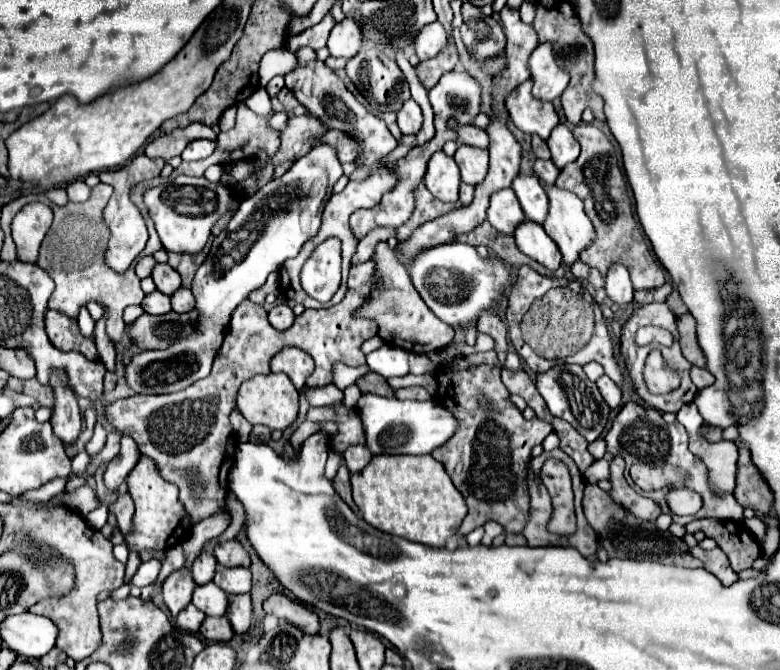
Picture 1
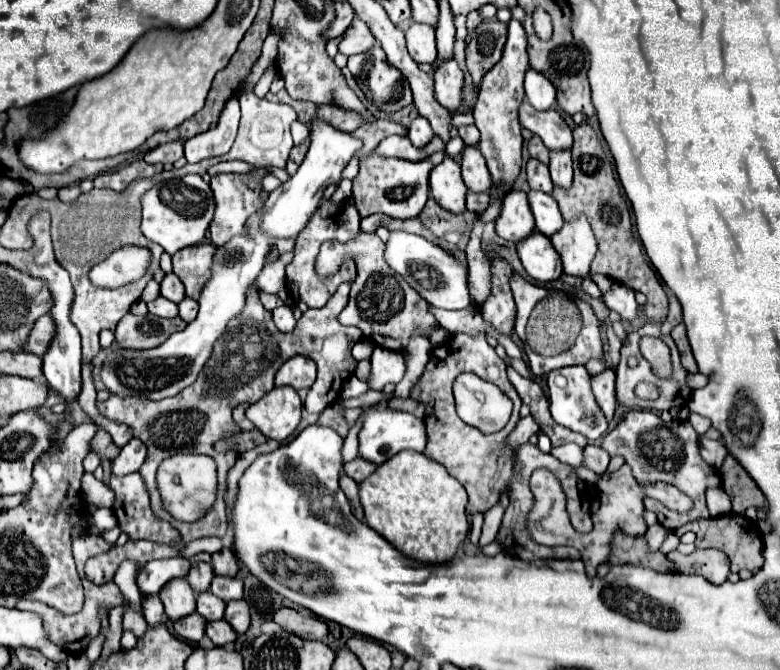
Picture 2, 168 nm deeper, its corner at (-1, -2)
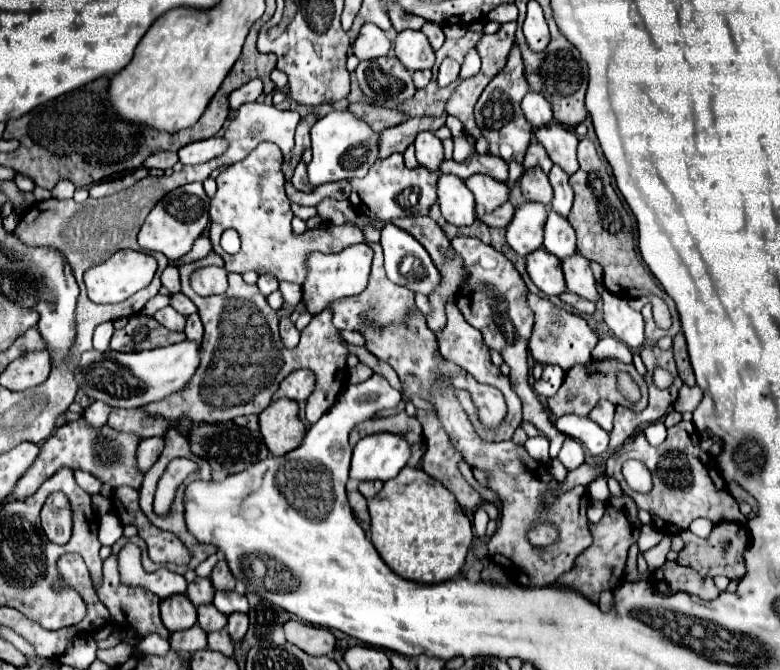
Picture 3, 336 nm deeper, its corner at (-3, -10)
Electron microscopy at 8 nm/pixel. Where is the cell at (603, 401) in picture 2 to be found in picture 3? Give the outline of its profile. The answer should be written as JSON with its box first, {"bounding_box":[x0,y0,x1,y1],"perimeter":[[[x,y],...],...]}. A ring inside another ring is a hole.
{"bounding_box":[589,400,615,432],"perimeter":[[[601,400],[601,402],[597,402],[597,406],[591,410],[589,418],[593,418],[603,430],[611,432],[611,428],[613,428],[613,412],[615,412],[615,404],[611,404],[609,400]]]}

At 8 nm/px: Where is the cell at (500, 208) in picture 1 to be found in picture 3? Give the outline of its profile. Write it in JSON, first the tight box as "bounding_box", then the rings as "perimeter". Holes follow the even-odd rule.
{"bounding_box":[507,202,547,256],"perimeter":[[[523,202],[515,208],[513,220],[507,226],[507,244],[519,254],[527,256],[543,244],[543,224],[547,208],[537,202]]]}

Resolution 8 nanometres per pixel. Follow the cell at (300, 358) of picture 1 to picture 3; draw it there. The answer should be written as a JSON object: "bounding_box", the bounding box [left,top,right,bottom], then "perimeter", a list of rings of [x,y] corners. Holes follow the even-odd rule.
{"bounding_box":[273,370,315,402],"perimeter":[[[295,370],[281,382],[279,390],[273,394],[273,400],[283,398],[283,396],[297,402],[307,400],[309,394],[313,392],[313,386],[315,386],[315,374],[311,370]]]}

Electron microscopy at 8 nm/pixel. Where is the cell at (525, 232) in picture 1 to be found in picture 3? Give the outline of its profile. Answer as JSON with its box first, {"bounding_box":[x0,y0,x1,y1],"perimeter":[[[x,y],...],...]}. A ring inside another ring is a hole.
{"bounding_box":[527,248,565,296],"perimeter":[[[539,248],[531,254],[527,254],[527,272],[533,284],[543,290],[547,296],[549,294],[561,294],[565,292],[565,280],[563,280],[563,270],[561,270],[561,260],[557,256],[549,254],[547,250]]]}

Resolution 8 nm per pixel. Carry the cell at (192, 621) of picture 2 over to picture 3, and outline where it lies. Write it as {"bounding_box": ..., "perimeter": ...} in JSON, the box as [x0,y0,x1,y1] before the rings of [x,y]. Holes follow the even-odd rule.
{"bounding_box":[171,624,207,654],"perimeter":[[[197,624],[189,630],[173,632],[171,648],[177,652],[183,652],[183,654],[193,654],[197,650],[205,650],[207,648],[207,632],[201,630],[201,626],[197,626]]]}

